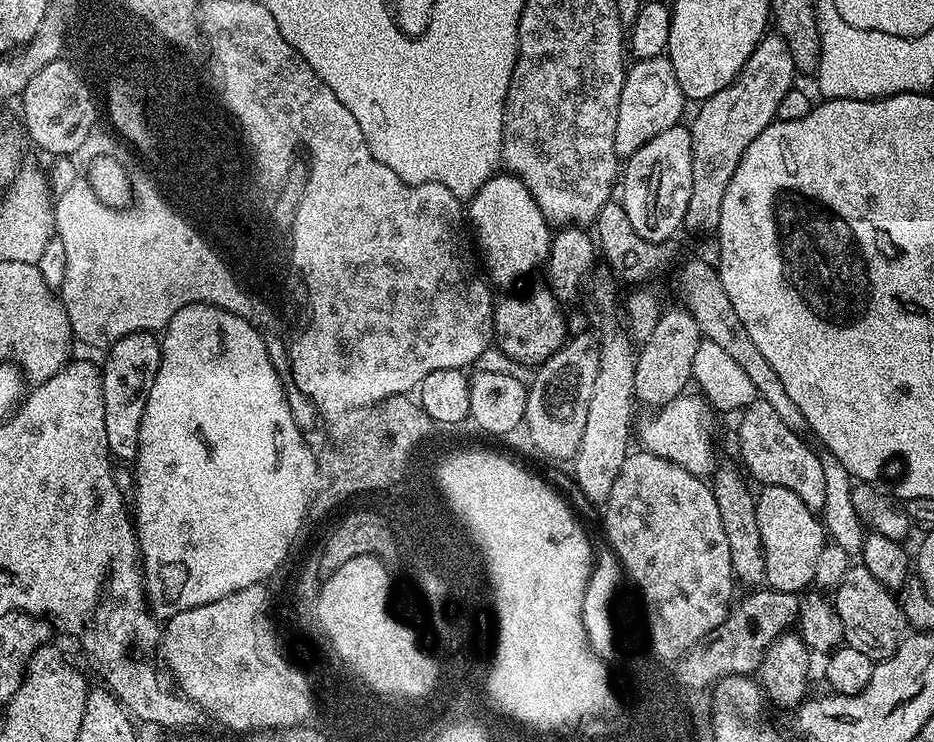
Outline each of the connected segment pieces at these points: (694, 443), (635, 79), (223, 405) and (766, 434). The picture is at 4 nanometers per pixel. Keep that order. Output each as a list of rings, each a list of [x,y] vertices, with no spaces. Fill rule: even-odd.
[[[683,394],[666,405],[655,409],[656,417],[644,424],[640,432],[643,451],[653,452],[658,458],[666,458],[678,466],[685,468],[690,474],[701,478],[713,471],[712,436],[704,423],[708,420],[709,405],[703,395],[689,396]]]
[[[667,55],[636,60],[625,71],[622,98],[618,98],[618,126],[614,130],[614,150],[617,157],[633,156],[650,138],[662,134],[662,130],[670,130],[681,123],[680,115],[684,112],[686,101],[682,94],[682,86],[678,86],[678,78],[674,78],[674,66]]]
[[[190,304],[178,310],[164,328],[160,350],[161,362],[154,378],[154,386],[150,386],[150,394],[146,398],[146,410],[142,414],[142,430],[138,438],[138,454],[134,461],[134,527],[140,547],[140,563],[144,570],[144,590],[148,603],[157,617],[167,618],[194,606],[216,602],[218,596],[224,596],[224,592],[232,592],[232,588],[245,588],[248,584],[252,585],[252,580],[264,584],[264,572],[272,572],[272,564],[276,564],[280,556],[284,556],[283,550],[288,548],[288,539],[291,539],[297,525],[300,525],[300,516],[304,512],[304,492],[308,492],[308,484],[312,484],[312,456],[308,456],[308,448],[300,444],[300,436],[296,436],[296,428],[292,428],[292,422],[298,416],[288,405],[288,396],[280,385],[281,373],[268,356],[260,329],[242,317],[214,305]]]
[[[759,398],[752,401],[739,413],[740,419],[740,456],[744,459],[747,475],[761,480],[761,485],[777,484],[794,490],[811,512],[819,513],[826,502],[826,477],[822,474],[819,455],[808,449],[801,433],[787,427],[770,403]]]

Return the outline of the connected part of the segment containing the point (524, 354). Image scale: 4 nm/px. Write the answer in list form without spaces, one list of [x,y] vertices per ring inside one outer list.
[[[543,291],[532,292],[529,296],[512,296],[501,304],[499,301],[492,313],[495,347],[523,366],[543,364],[565,344],[569,335],[564,312],[560,309],[563,308],[561,301],[557,300],[551,291]]]

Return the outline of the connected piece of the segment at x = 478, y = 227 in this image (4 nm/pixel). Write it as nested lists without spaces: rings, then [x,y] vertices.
[[[497,174],[486,181],[467,201],[466,220],[474,233],[475,243],[476,240],[480,243],[478,256],[487,279],[493,285],[512,284],[535,264],[543,265],[547,261],[550,243],[548,219],[542,210],[538,210],[538,202],[534,202],[530,190],[526,190],[524,183],[516,176]]]

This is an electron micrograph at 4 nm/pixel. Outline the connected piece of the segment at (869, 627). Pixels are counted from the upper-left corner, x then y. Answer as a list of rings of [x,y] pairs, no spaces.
[[[863,566],[846,570],[842,577],[842,586],[834,589],[834,603],[838,618],[842,618],[844,644],[866,654],[866,658],[873,662],[890,658],[909,631],[906,614],[901,610],[900,601],[894,595],[893,589],[882,586],[882,582],[878,582],[878,578],[874,578],[874,574],[870,574],[870,570]]]

